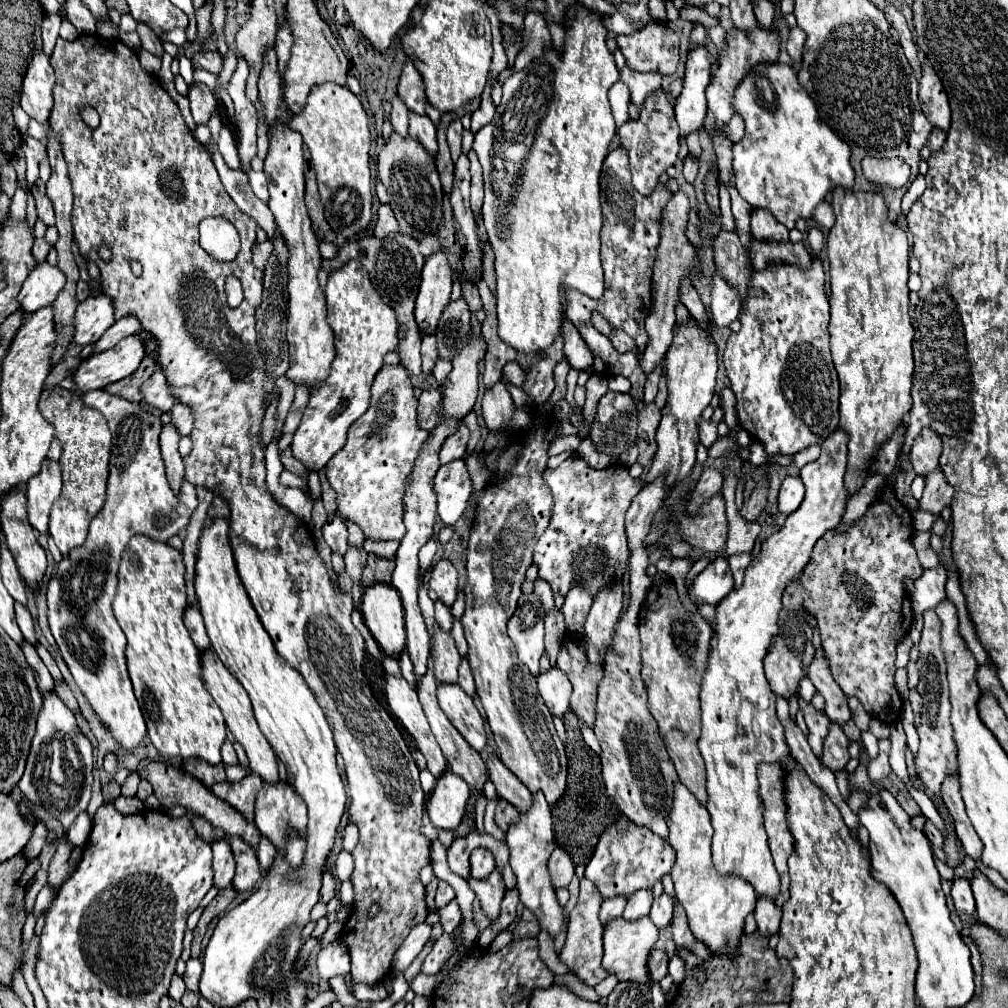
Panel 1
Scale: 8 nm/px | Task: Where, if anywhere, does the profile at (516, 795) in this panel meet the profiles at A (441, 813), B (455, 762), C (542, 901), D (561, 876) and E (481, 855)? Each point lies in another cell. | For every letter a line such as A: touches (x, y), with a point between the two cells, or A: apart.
A: apart
B: touches (486, 769)
C: touches (530, 806)
D: apart
E: apart

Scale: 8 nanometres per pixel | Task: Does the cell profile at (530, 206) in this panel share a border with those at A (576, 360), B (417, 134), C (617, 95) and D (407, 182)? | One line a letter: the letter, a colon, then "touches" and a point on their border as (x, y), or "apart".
A: touches (561, 327)
B: apart
C: touches (610, 104)
D: apart

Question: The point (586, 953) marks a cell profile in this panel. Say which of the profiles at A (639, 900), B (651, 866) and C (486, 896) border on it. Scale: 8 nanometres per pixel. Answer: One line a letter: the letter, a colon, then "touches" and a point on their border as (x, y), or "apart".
A: apart
B: touches (594, 887)
C: apart

